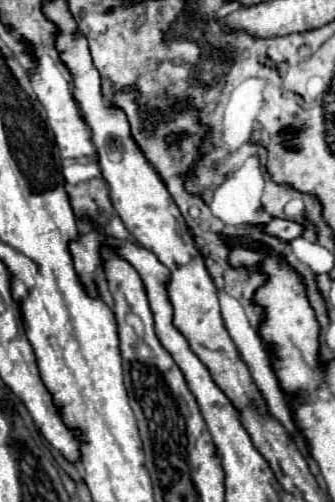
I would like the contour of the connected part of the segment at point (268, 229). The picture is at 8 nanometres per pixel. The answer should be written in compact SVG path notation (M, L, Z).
M273 218L271 222L263 224L263 232L269 234L269 236L275 236L275 238L279 238L279 240L291 242L293 238L301 236L303 226L297 224L297 222L289 222L289 220L277 220L277 218Z

